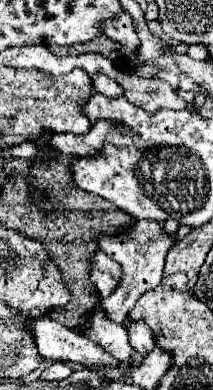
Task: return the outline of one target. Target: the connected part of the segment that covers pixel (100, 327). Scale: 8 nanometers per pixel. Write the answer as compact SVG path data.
M100 305L94 313L90 313L90 329L86 329L86 337L110 351L120 361L128 361L134 355L134 347L126 337L126 327L106 319Z

